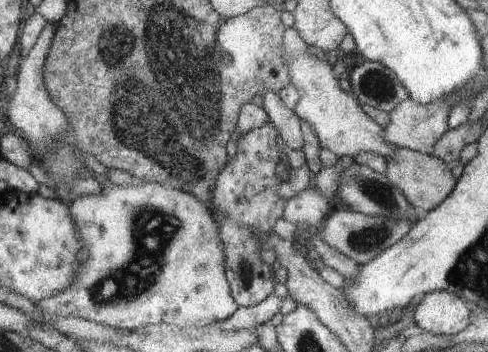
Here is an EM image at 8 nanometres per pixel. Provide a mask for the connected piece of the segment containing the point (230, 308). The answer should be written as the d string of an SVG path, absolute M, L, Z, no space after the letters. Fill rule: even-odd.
M107 181L102 184L102 191L98 195L83 195L70 200L69 213L82 249L88 250L88 259L84 263L80 263L80 271L78 271L78 275L74 275L70 287L66 287L64 291L58 291L56 295L46 297L46 299L36 303L44 316L51 315L56 319L73 316L100 323L106 327L115 327L120 331L134 331L160 323L184 328L209 325L229 319L239 309L231 300L230 283L226 280L226 253L224 252L224 243L218 235L218 225L211 217L211 213L206 211L204 205L194 195L157 182L144 182L140 185L137 183L130 187L130 185L113 185ZM146 239L154 239L154 247L146 247Z

